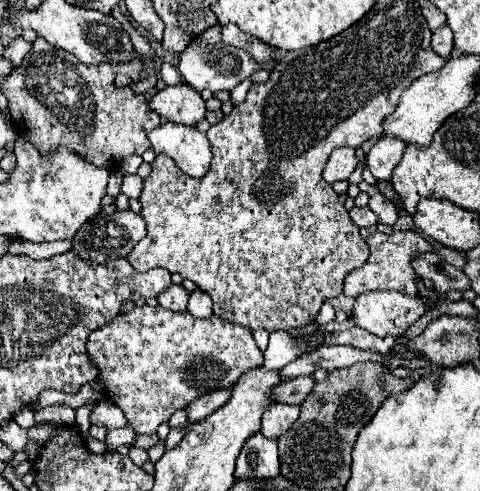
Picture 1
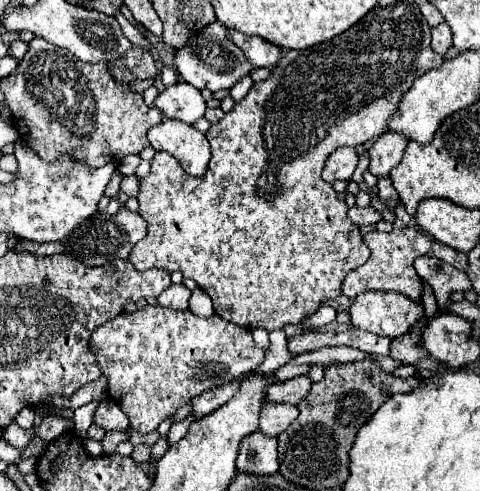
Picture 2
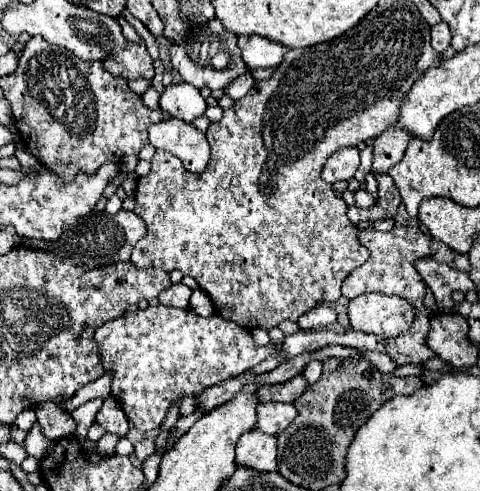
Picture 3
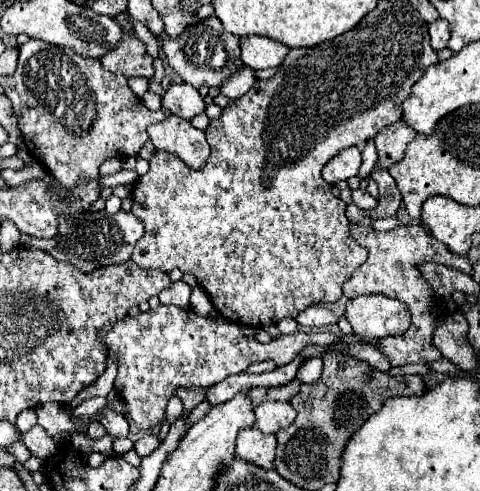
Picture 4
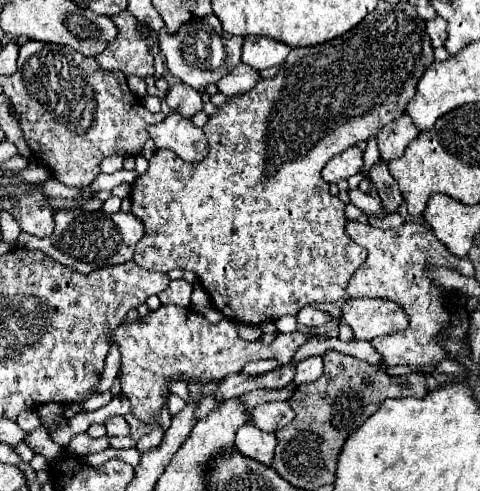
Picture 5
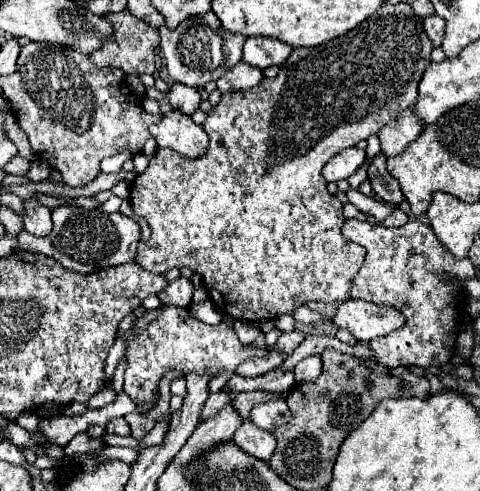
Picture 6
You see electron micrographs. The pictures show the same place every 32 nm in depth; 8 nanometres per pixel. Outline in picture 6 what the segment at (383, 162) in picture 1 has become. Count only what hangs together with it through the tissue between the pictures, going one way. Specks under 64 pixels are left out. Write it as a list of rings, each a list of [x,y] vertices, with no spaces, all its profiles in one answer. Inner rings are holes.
[[[404,110],[396,120],[392,120],[392,124],[384,126],[380,130],[380,146],[382,152],[386,156],[396,156],[402,154],[406,150],[406,146],[410,142],[414,142],[420,132],[424,130],[424,122],[420,120],[420,116],[414,114],[414,110]]]

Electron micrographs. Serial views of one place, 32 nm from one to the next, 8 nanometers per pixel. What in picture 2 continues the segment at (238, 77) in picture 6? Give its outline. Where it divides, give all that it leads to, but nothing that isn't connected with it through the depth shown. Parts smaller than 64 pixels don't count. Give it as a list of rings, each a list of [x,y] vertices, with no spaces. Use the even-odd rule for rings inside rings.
[[[244,76],[244,80],[238,80],[236,84],[234,84],[234,88],[230,90],[230,98],[234,100],[234,102],[238,102],[238,100],[242,100],[246,94],[248,94],[248,90],[252,88],[252,78],[250,76]]]

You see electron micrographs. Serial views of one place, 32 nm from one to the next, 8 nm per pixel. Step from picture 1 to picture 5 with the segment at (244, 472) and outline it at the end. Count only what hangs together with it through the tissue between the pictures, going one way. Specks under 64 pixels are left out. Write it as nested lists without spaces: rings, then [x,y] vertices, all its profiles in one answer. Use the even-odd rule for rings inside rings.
[[[246,424],[236,432],[236,448],[244,456],[270,466],[276,448],[276,436],[268,432],[260,432],[260,428],[256,428],[254,424]]]

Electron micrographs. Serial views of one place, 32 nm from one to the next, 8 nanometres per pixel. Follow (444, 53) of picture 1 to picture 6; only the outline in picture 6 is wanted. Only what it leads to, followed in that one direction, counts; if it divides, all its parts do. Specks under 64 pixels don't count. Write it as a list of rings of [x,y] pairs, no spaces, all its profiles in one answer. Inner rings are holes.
[[[436,14],[426,16],[424,18],[424,32],[428,34],[428,38],[432,40],[434,46],[440,46],[442,36],[444,36],[444,20],[440,16],[436,16]]]

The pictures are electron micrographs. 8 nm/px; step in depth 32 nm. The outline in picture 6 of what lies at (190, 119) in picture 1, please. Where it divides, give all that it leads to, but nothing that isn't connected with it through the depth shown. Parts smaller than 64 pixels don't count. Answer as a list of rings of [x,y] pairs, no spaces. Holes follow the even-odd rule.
[[[174,84],[170,90],[170,104],[184,114],[194,114],[194,110],[198,110],[200,106],[200,94],[196,88]]]

